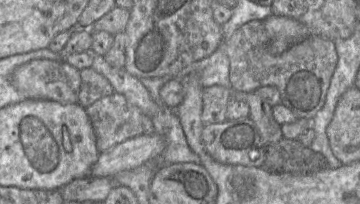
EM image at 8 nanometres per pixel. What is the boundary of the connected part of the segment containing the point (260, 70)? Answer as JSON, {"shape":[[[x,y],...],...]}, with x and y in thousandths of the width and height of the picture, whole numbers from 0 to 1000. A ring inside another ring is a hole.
{"shape":[[[703,98],[661,137],[625,206],[625,245],[639,294],[636,387],[650,446],[694,456],[733,422],[767,426],[778,461],[781,510],[806,534],[828,583],[867,588],[897,525],[939,294],[928,201],[892,176],[858,176],[781,265],[756,265],[747,240],[747,181],[728,98]]]}

